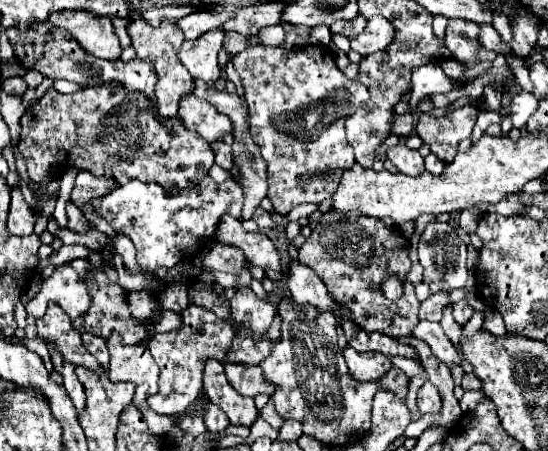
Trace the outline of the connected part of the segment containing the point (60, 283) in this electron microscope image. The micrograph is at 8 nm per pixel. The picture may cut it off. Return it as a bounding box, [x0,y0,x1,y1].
[25,263,91,319]

